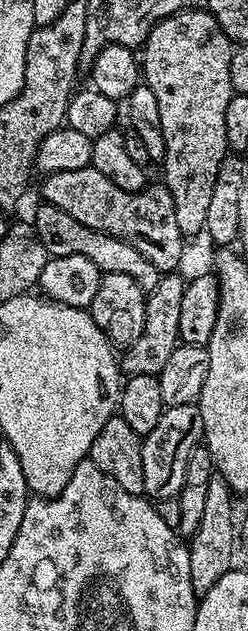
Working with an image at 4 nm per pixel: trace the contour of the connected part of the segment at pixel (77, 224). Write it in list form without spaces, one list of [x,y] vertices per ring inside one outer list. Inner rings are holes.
[[[41,202],[39,206],[40,208],[36,211],[36,219],[34,218],[34,226],[49,256],[70,257],[70,253],[79,253],[89,261],[94,261],[94,265],[98,265],[101,273],[126,273],[126,277],[134,277],[134,281],[138,281],[138,285],[146,293],[153,291],[158,285],[162,272],[152,265],[142,253],[138,253],[134,245],[126,245],[126,241],[118,237],[107,235],[98,229],[90,229],[90,225],[82,225],[82,221],[74,221],[70,213],[62,213],[62,209],[54,205]]]

